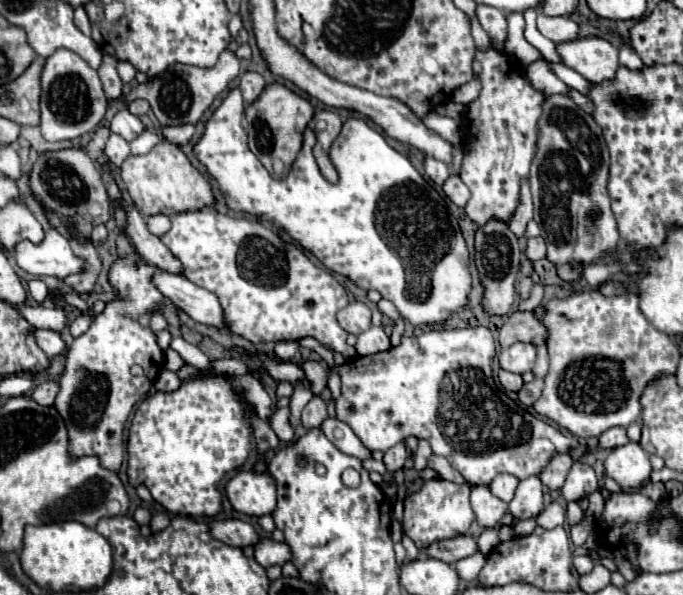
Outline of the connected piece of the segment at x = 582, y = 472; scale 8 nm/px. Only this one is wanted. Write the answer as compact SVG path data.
M576 461L566 477L566 483L562 487L562 495L566 501L580 501L594 493L598 489L598 479L594 475L594 469Z

